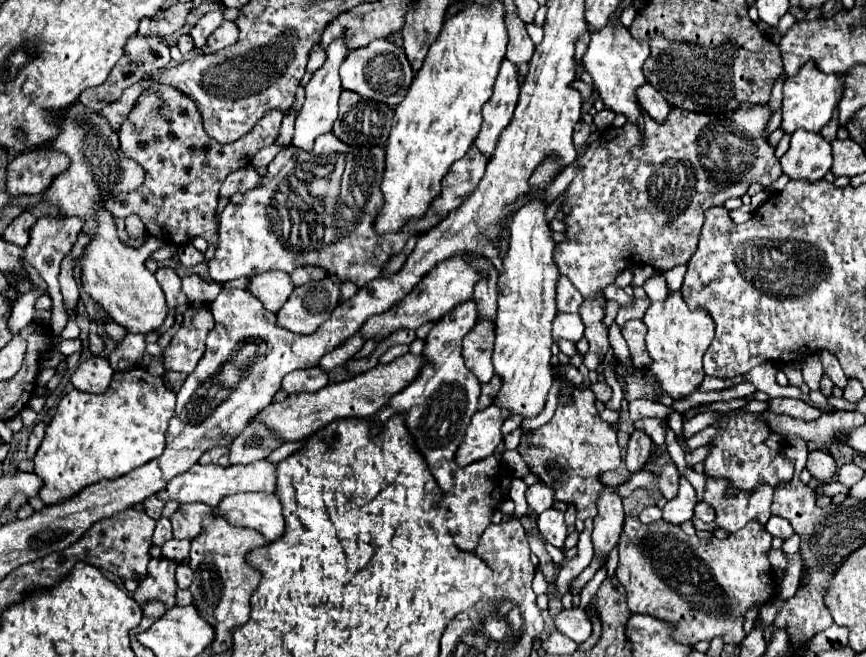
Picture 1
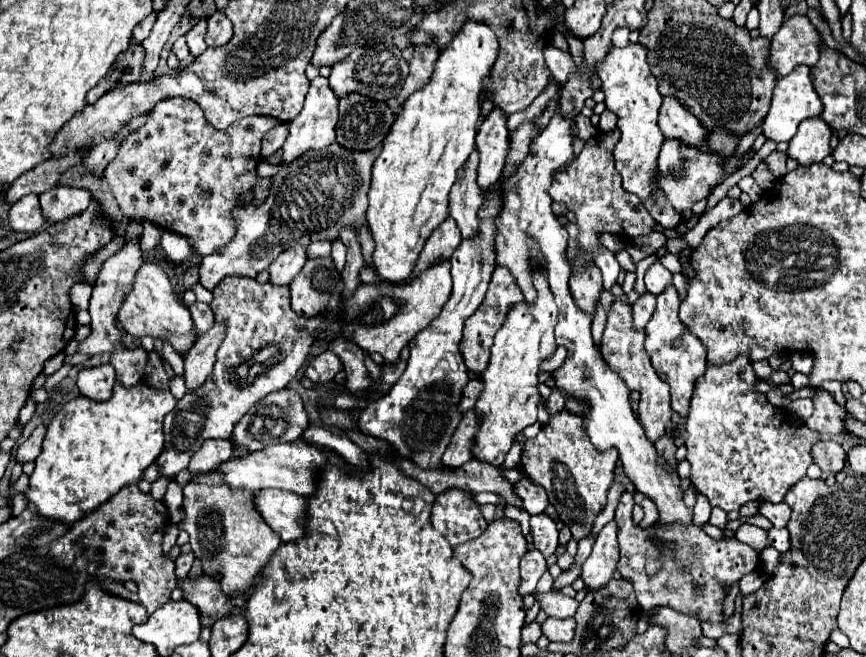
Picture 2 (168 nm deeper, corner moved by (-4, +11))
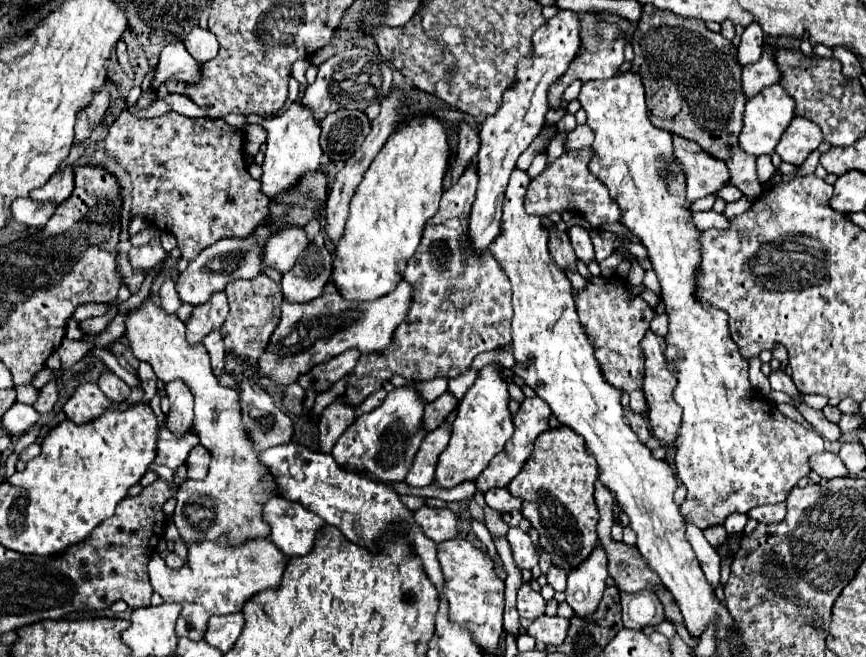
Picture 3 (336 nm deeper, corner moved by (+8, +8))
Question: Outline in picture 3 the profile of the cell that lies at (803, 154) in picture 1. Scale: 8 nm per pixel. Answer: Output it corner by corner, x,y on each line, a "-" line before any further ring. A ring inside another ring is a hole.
796,116
782,134
780,142
776,144
776,154
784,162
800,166
810,156
810,152
814,152
820,146
822,140
822,132
816,124

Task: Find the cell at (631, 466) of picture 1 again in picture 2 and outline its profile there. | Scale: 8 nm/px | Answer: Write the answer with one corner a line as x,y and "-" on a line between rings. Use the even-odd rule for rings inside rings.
626,295
616,297
612,303
612,309
608,311
608,321
606,321
606,329
602,335
602,343
600,343
600,353
604,357
604,361
616,369
616,373
620,373
620,377
630,385
632,391
640,391
642,393
642,401
640,401
640,411
638,411
638,419
648,435
650,441
656,441
658,437
662,437
668,429
670,417
672,417
672,407
670,407
670,389
668,385
658,377
658,373
654,371
650,357
644,349
644,339
646,339
646,331
636,329
632,323
632,305
628,303

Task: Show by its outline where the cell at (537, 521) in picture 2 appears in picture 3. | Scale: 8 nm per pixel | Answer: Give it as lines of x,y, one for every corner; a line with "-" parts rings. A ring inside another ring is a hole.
512,526
508,530
506,538
512,544
512,554
514,554
514,560
520,568
534,568
538,564
538,550
536,550
534,542
530,540
528,532

